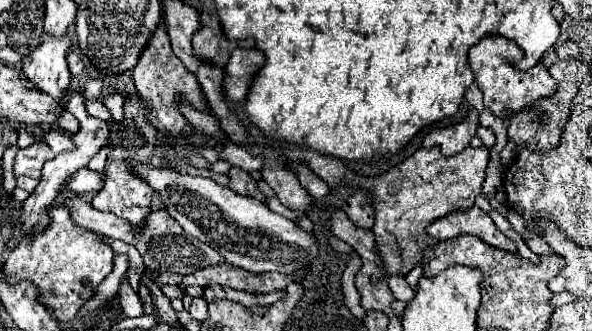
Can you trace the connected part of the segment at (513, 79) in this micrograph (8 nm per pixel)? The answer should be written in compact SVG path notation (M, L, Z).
M486 36L468 50L468 64L474 72L476 86L484 94L484 106L498 118L508 118L510 114L528 110L536 100L552 96L558 88L558 82L552 80L542 62L538 62L532 70L520 72L512 66L514 56L522 56L522 50L516 46L516 42L502 36Z

